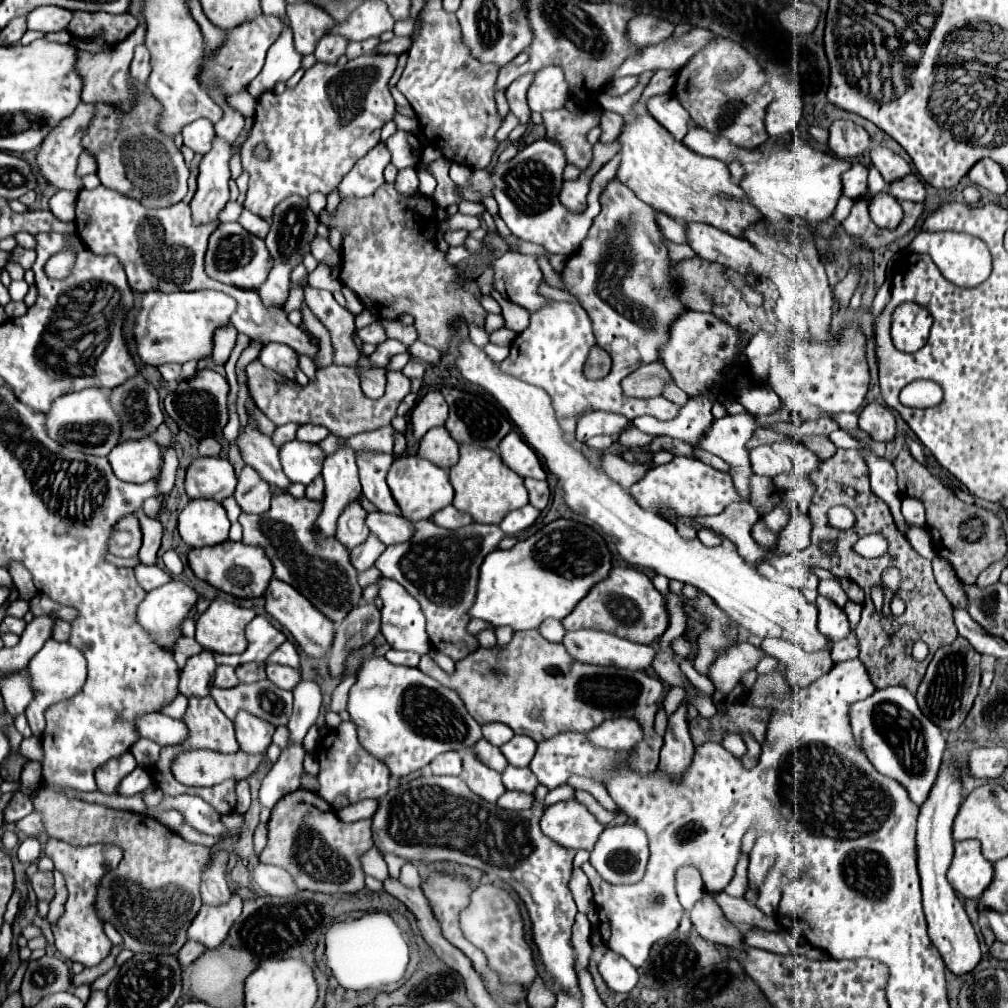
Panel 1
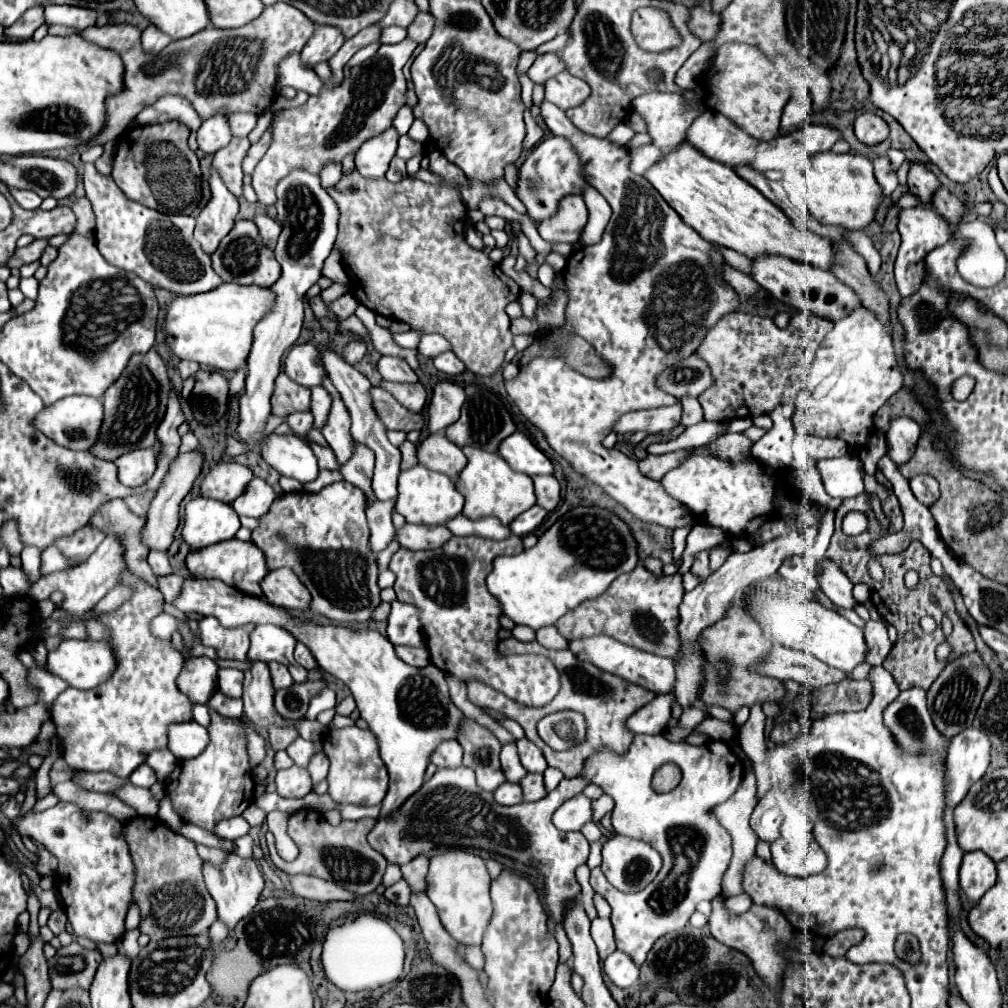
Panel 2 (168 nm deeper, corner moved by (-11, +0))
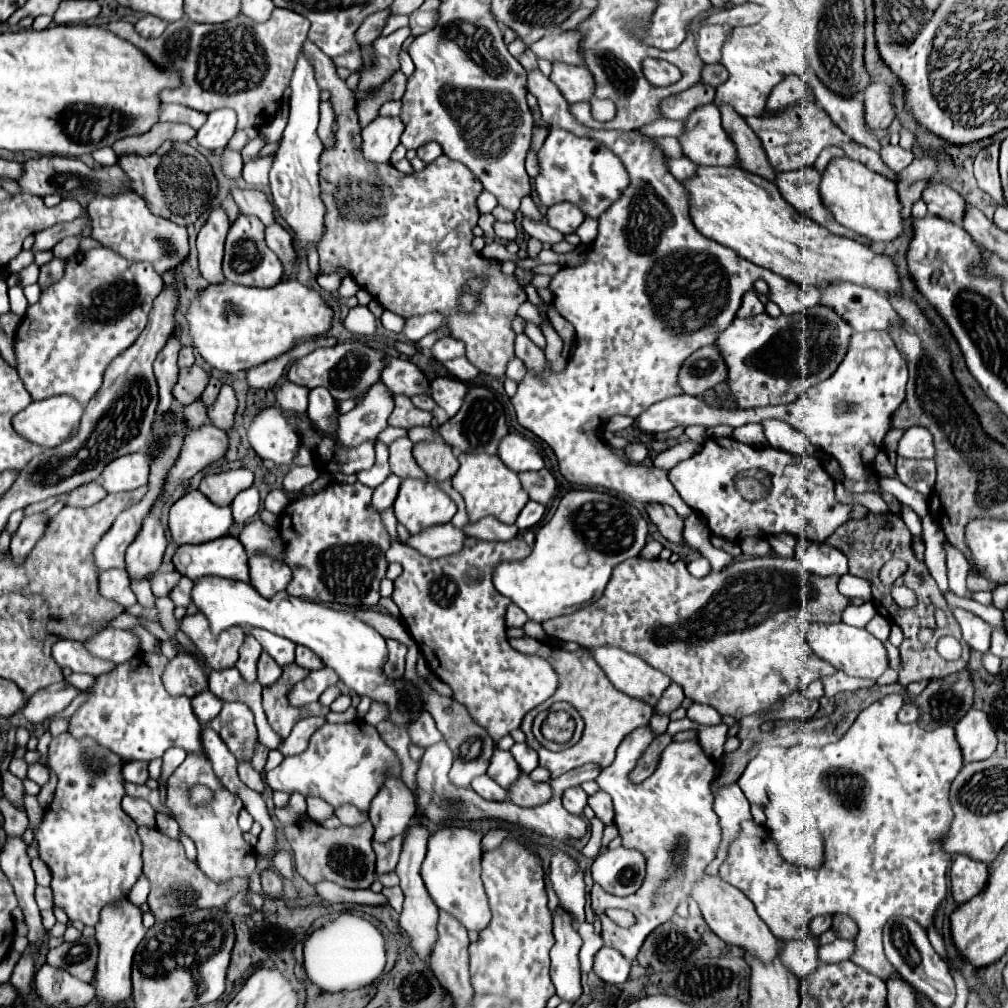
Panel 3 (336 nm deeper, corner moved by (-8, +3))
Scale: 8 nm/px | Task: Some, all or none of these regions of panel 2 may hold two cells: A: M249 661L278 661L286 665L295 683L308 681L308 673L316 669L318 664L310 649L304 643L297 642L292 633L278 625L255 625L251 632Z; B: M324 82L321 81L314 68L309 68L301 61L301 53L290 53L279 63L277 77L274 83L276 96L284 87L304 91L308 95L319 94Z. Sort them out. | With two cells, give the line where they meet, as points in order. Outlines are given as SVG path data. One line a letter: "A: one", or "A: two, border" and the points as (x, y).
A: two, border (297, 642), (293, 656), (308, 671)
B: one

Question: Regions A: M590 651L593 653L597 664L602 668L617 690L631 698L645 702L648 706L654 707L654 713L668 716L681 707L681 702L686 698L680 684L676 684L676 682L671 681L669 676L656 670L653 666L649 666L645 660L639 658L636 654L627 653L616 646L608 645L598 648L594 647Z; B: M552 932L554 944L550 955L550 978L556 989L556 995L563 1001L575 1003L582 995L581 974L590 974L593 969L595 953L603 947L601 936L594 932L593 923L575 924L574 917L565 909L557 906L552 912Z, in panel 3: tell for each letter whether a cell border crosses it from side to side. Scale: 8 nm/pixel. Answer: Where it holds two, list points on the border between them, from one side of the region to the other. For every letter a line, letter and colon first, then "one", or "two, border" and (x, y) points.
A: two, border (672, 681), (662, 691), (656, 707)
B: two, border (577, 924), (578, 934), (582, 940), (577, 954), (581, 973)

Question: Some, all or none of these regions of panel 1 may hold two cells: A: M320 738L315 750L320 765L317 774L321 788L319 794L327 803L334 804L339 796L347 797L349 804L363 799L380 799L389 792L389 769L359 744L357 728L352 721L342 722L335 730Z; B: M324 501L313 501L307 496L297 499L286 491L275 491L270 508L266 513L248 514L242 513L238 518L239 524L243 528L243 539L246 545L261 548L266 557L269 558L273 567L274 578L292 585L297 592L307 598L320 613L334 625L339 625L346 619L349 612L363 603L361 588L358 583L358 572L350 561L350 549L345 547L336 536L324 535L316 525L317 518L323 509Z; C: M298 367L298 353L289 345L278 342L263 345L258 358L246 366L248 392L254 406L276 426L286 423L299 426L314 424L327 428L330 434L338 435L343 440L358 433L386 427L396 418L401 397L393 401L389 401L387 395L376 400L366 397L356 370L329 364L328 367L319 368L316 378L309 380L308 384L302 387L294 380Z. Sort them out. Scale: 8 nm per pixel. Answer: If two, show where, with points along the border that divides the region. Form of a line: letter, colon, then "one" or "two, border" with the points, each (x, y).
A: one
B: one
C: two, border (258, 358), (265, 367), (293, 380)

